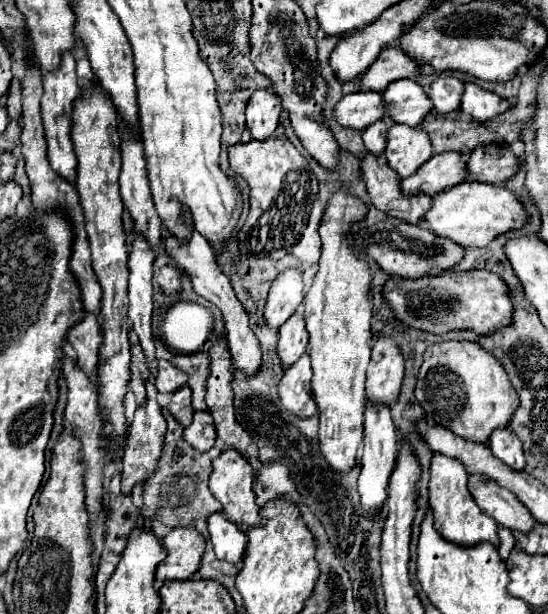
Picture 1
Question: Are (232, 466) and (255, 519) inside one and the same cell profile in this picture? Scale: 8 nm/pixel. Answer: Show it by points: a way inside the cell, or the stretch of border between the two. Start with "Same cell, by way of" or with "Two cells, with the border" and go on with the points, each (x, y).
Same cell, by way of (237, 500), (254, 513)

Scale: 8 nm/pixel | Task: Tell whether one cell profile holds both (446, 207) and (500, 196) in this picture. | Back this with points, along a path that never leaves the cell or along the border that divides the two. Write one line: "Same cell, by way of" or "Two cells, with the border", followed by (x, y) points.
Same cell, by way of (473, 202)

